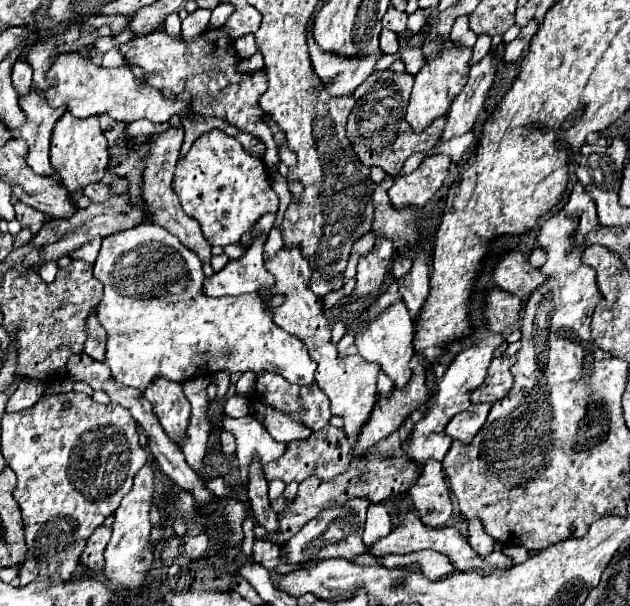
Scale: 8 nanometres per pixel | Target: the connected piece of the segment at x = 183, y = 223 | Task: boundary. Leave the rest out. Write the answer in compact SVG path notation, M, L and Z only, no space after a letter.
M169 127L167 131L159 133L159 137L155 137L155 141L151 141L151 153L147 153L147 173L143 173L143 199L147 205L147 213L151 213L151 223L157 223L161 227L165 227L169 233L173 233L187 249L195 251L199 255L199 259L203 263L209 263L211 259L211 245L207 243L207 239L203 237L199 225L195 223L195 219L187 217L179 205L177 195L171 189L171 181L173 181L173 169L179 157L179 149L183 143L183 127Z

